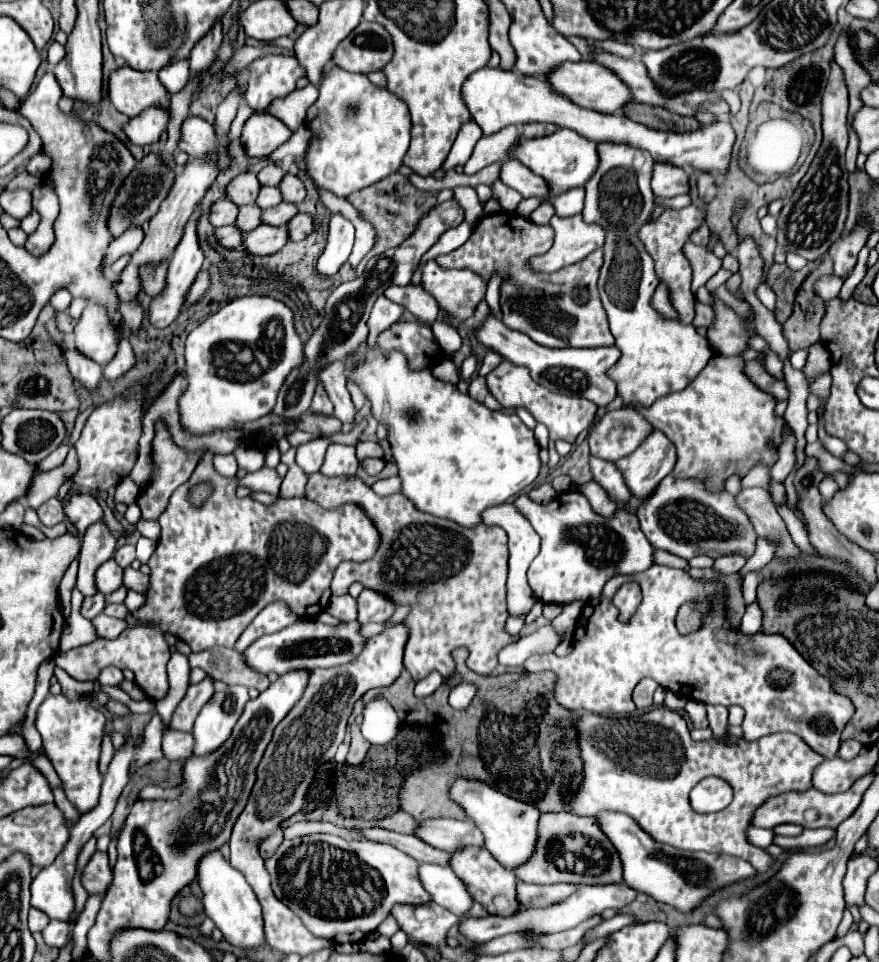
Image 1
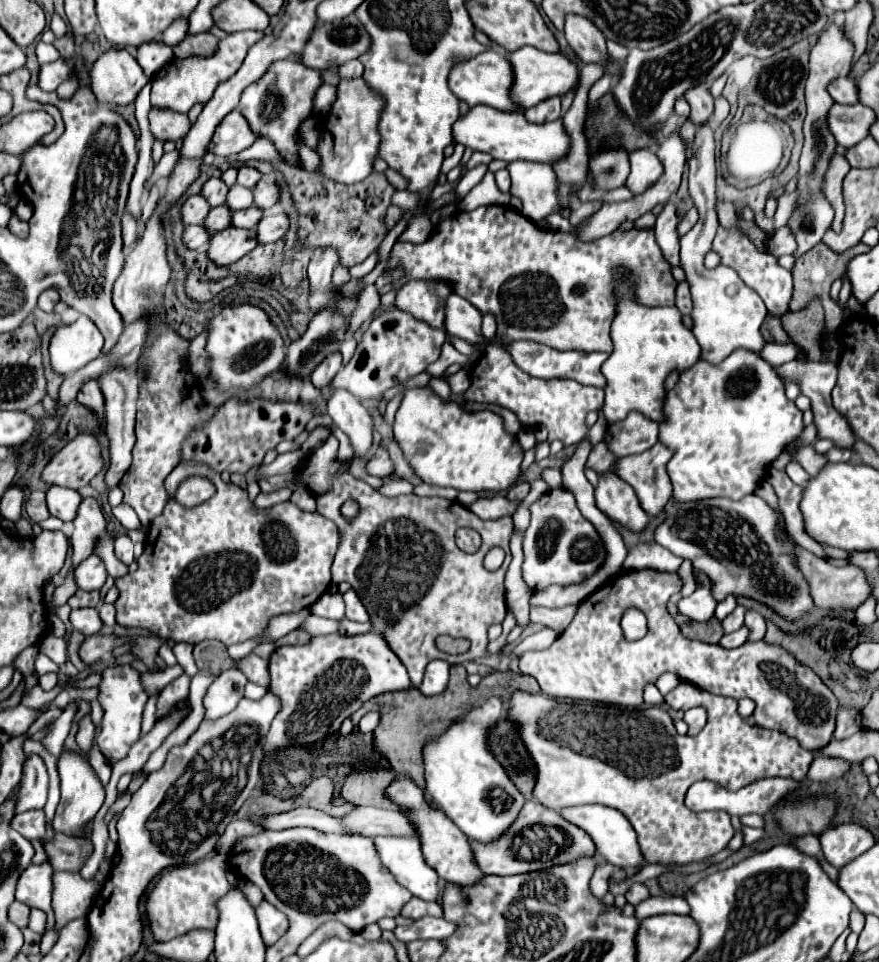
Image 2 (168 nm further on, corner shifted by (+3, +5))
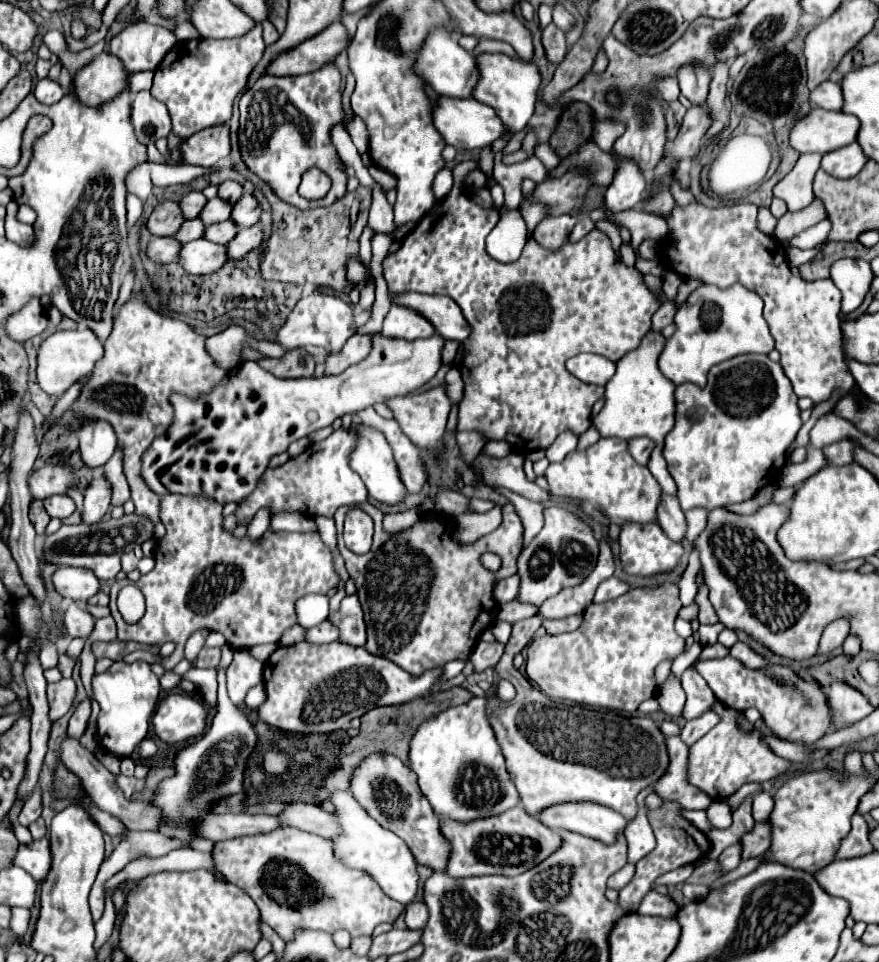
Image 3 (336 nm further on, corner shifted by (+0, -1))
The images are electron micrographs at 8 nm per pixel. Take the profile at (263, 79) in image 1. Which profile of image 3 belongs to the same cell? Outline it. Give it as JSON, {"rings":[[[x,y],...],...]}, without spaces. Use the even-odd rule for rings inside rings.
{"rings":[[[326,63],[324,67],[296,77],[272,77],[262,75],[252,85],[254,101],[244,101],[240,97],[240,127],[238,127],[238,147],[244,165],[258,175],[266,185],[270,185],[272,193],[298,209],[314,209],[328,207],[346,193],[346,165],[336,153],[332,145],[330,131],[334,125],[344,121],[342,109],[342,75],[334,63]],[[268,79],[268,81],[266,81]],[[264,89],[272,89],[272,97],[260,95]],[[318,167],[328,173],[332,179],[332,189],[326,197],[318,201],[306,201],[298,195],[300,177],[306,169]]]}

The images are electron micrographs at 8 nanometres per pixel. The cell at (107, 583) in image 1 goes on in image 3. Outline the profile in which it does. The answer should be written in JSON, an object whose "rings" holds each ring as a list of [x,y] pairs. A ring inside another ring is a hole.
{"rings":[[[58,567],[56,573],[52,575],[52,583],[56,587],[56,591],[68,599],[70,603],[76,603],[78,607],[86,609],[86,603],[98,589],[100,583],[96,579],[96,575],[92,575],[92,571],[88,569],[80,569],[80,567]]]}

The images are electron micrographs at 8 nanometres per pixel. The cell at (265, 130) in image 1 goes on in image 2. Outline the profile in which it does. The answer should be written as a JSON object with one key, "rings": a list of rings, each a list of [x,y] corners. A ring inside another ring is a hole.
{"rings":[[[235,109],[217,127],[209,151],[215,153],[217,157],[235,157],[243,149],[251,147],[255,141],[257,141],[257,133],[251,129],[249,121],[241,115],[241,111]]]}

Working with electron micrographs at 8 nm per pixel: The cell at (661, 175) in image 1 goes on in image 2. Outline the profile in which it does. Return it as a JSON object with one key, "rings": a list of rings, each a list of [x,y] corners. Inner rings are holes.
{"rings":[[[639,149],[631,153],[631,173],[627,187],[633,193],[643,193],[651,185],[657,183],[657,177],[661,177],[663,165],[659,157],[651,149]]]}

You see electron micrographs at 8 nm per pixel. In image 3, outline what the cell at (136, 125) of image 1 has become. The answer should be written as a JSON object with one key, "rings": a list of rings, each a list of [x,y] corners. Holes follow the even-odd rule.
{"rings":[[[256,25],[242,37],[236,39],[192,39],[176,43],[154,73],[152,97],[168,107],[172,127],[178,137],[188,139],[190,135],[228,123],[232,117],[232,105],[240,91],[244,91],[250,73],[264,55],[262,25]]]}

